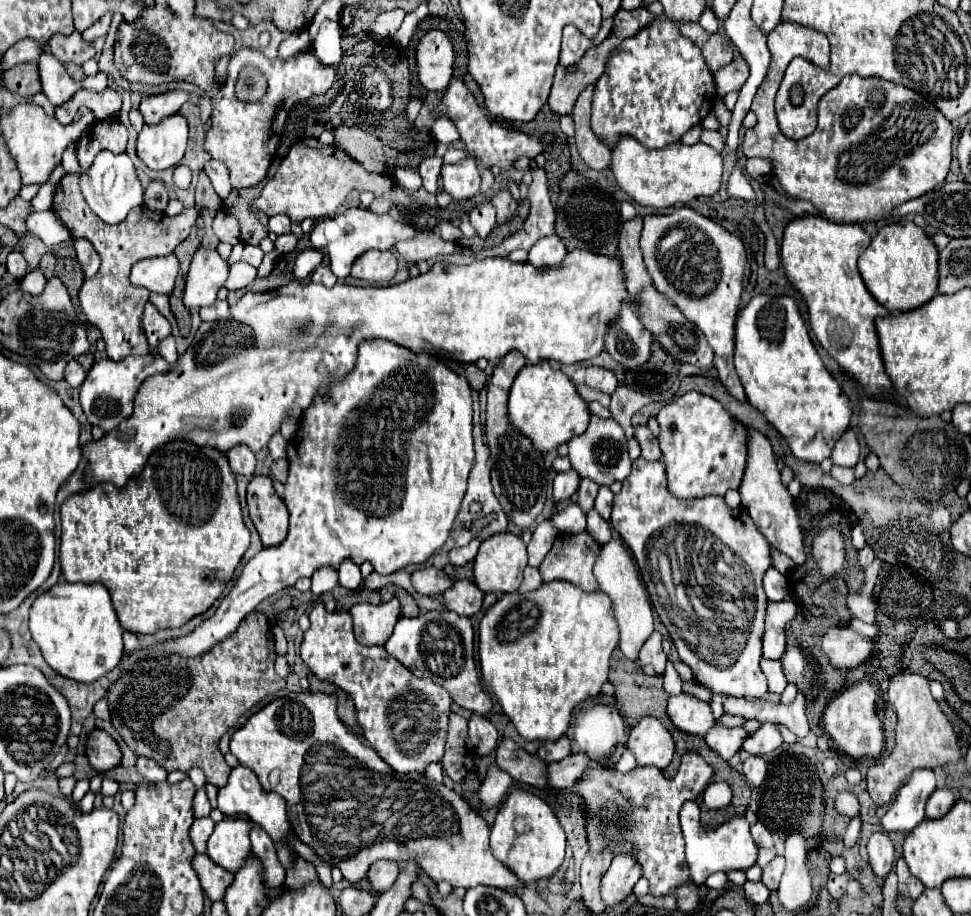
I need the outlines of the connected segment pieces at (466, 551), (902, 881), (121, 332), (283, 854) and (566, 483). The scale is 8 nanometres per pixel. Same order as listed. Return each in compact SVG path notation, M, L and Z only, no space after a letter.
M474 538L468 546L450 550L450 552L448 552L448 560L450 560L450 564L452 564L452 566L464 566L466 562L474 560L474 556L476 556L476 552L478 552L478 546L480 546L480 540Z
M898 858L896 860L896 874L898 874L898 892L902 896L908 896L908 898L914 898L916 900L922 894L924 886L922 886L922 882L918 878L914 878L910 874L904 858Z
M66 174L54 192L52 200L52 212L62 220L62 224L68 228L72 238L86 238L94 244L96 252L102 258L100 270L94 278L86 280L79 291L80 317L86 318L86 322L96 326L102 332L102 338L106 342L106 354L110 360L124 360L126 356L142 356L148 354L148 342L142 330L142 312L144 304L148 302L148 290L136 288L130 284L128 274L134 262L150 256L166 256L170 254L190 232L192 224L198 218L196 208L184 208L182 214L170 218L164 212L152 212L146 206L134 208L128 218L120 224L106 224L102 222L84 202L80 188L78 188L78 176Z
M238 766L238 768L232 770L228 784L218 790L218 808L220 808L226 816L244 814L244 816L252 818L256 824L260 824L260 826L270 834L270 838L274 840L276 850L278 850L278 858L280 858L284 870L290 870L290 868L294 866L294 860L298 858L298 854L296 854L294 848L290 846L290 836L292 836L294 832L292 832L290 820L288 820L286 800L284 800L280 794L266 792L266 790L260 786L256 774L254 774L250 768Z
M568 470L568 472L556 474L556 478L554 478L554 488L552 488L554 500L556 500L556 502L570 500L570 496L578 490L578 484L580 484L580 476L578 476L576 470Z

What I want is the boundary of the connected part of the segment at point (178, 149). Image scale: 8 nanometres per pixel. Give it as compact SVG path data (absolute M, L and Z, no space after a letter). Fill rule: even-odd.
M180 114L166 118L156 126L144 126L138 134L138 158L150 170L174 168L186 150L188 124Z

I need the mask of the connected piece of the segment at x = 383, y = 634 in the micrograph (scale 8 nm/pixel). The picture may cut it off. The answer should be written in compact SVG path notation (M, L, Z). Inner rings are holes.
M398 600L374 604L354 604L350 608L354 620L354 636L364 646L384 646L400 616Z

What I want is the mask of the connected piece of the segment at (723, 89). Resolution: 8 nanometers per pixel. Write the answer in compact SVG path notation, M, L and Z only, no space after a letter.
M736 58L732 60L728 66L720 68L714 74L714 82L716 82L716 94L718 96L726 96L728 92L740 92L740 88L744 86L744 82L748 80L748 64L744 62L744 58Z

